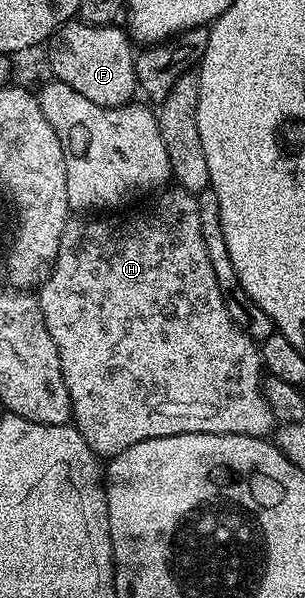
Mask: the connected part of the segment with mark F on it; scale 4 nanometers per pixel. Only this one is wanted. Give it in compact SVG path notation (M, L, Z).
M73 19L52 34L46 48L53 78L90 99L90 103L113 109L129 104L135 98L132 96L137 96L134 45L119 24L89 25L86 21Z

